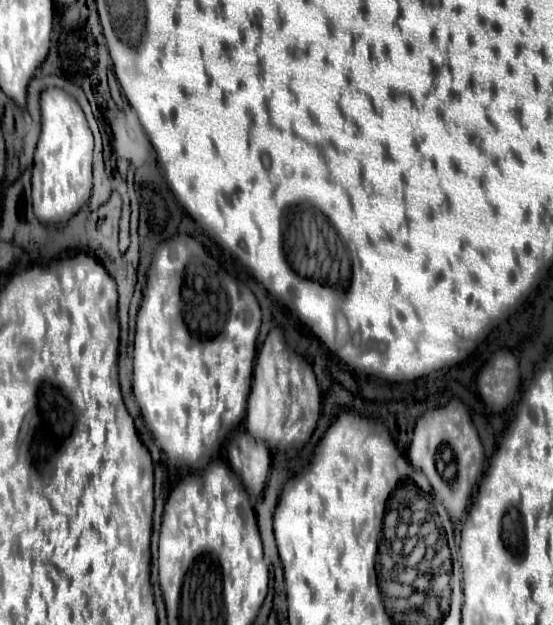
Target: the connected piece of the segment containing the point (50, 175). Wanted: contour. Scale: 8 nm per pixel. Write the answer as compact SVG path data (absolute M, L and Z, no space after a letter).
M52 86L42 92L40 112L42 130L32 168L34 214L44 224L66 224L70 216L76 214L90 198L94 136L80 104L62 88Z

